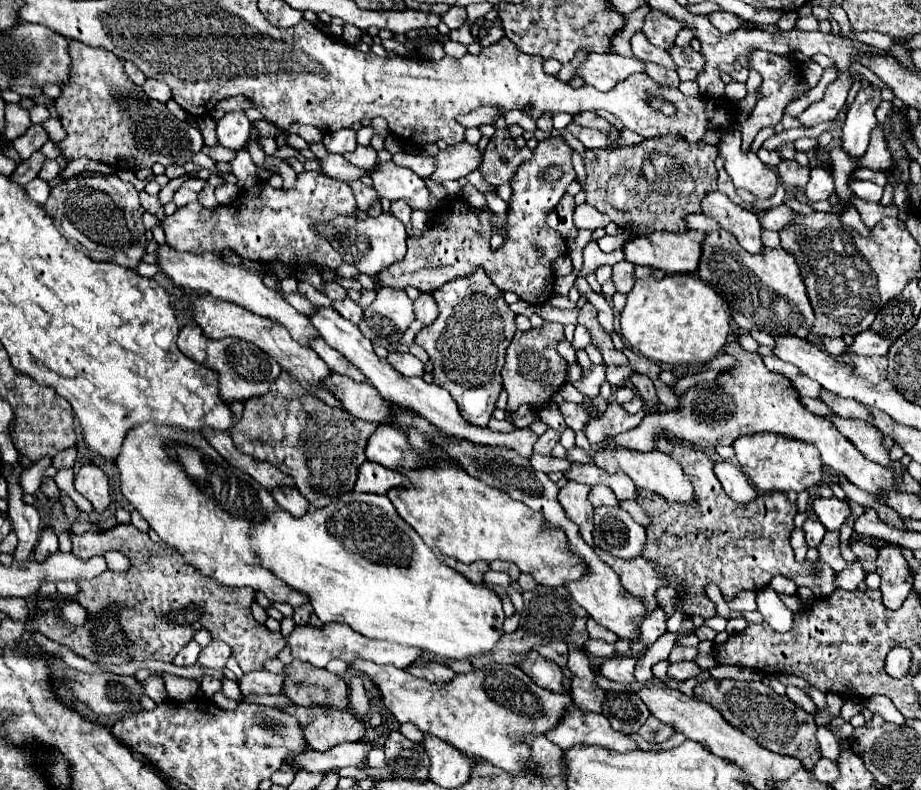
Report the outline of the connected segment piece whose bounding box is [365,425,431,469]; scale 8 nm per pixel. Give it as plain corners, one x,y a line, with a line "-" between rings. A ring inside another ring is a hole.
379,425
375,433
369,437
365,447
365,457
367,461
379,463
389,469
399,469
399,467
415,469
419,465
431,463
409,449
409,441
405,433
399,433
399,429
385,425

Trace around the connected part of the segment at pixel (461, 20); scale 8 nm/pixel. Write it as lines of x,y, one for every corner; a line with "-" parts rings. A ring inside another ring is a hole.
451,7
445,15
443,15
443,23
449,27
449,29
459,29
467,23
467,11
465,7

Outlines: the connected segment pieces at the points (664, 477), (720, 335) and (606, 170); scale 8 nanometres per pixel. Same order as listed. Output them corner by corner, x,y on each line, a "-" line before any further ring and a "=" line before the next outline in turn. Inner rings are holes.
603,447
603,449
597,449
597,453
595,453
595,465
605,469
607,473
615,473
615,471
627,473
635,481
637,487
655,491
655,493
663,495
667,501
693,503
693,487
691,487
689,477
683,473
679,463
671,455
665,455
657,449
641,453
641,451
633,451
633,449
625,449
625,447
=
665,275
663,279
637,279
635,287
627,293
627,303
619,315
621,325
621,337
627,341
631,351
645,355
647,359
655,363
707,363
715,353
719,353
729,335
729,309
727,303
715,293
713,287
709,287
705,281
701,281
695,275
=
661,135
633,147
587,149
583,157
587,171
583,191
587,195
589,205
609,215
609,219
621,229
629,227
635,235
651,231
685,231
683,217
687,217
689,213
699,213
699,201
703,199
703,193
711,193
717,189
715,157
715,145
687,143
683,137
677,135

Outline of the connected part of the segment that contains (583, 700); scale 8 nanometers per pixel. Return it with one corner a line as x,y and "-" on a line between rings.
569,645
569,671
573,673
571,677
571,687
573,687
573,701
583,709
583,711
593,711
601,713
601,701
605,693
595,685
595,673
589,665
589,659
583,649

